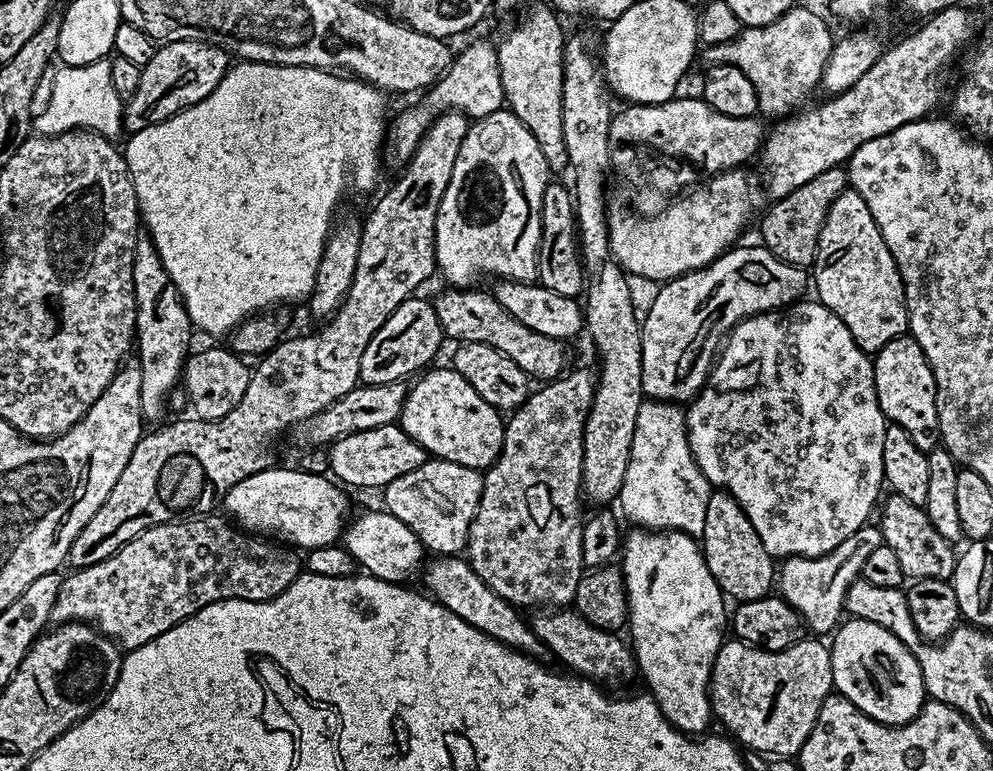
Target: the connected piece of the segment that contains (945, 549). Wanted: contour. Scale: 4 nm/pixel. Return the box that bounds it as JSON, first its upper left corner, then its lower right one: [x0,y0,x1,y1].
[878,494,958,581]

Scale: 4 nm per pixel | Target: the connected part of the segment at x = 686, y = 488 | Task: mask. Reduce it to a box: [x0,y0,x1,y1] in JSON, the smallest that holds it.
[618,399,712,538]

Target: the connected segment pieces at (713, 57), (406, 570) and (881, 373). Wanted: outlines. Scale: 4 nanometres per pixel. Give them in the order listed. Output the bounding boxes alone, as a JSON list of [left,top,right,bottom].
[[703,6,834,117],[342,510,426,585],[874,334,941,452]]

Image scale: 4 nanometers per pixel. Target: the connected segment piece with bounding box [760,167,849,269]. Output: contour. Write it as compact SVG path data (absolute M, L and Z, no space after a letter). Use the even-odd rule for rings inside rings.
M843 167L822 170L810 182L798 186L790 194L773 199L764 221L760 224L762 244L773 252L782 262L807 269L815 265L818 238L822 230L822 222L826 222L828 207L838 198L840 193L849 187L848 173Z

